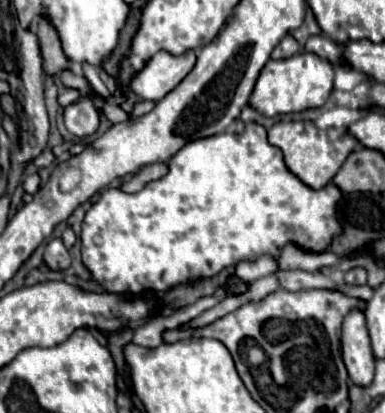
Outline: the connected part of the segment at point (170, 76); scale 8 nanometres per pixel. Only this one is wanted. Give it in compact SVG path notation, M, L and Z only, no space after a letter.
M159 51L147 59L141 71L129 79L129 89L141 99L159 101L165 97L165 93L169 93L169 89L175 89L181 83L181 77L185 77L193 65L193 51L185 51L183 55L169 55L167 51Z

